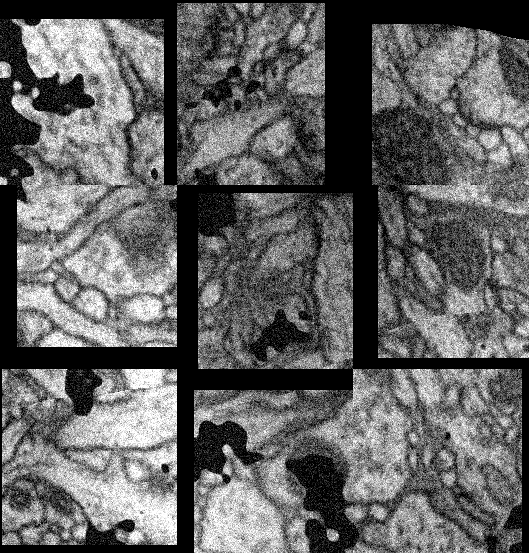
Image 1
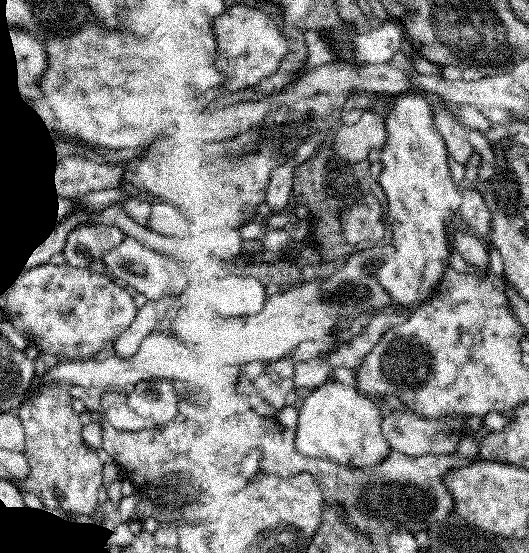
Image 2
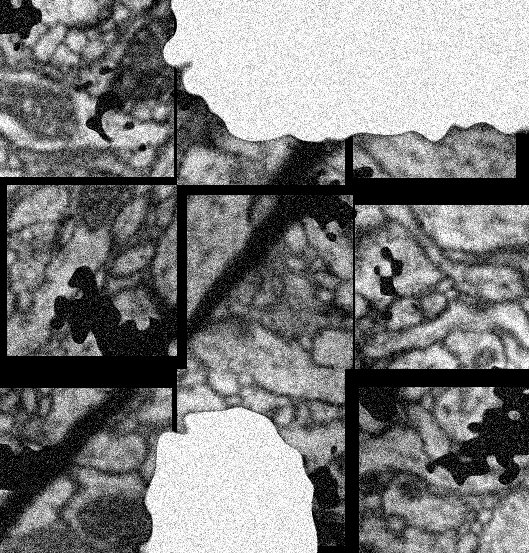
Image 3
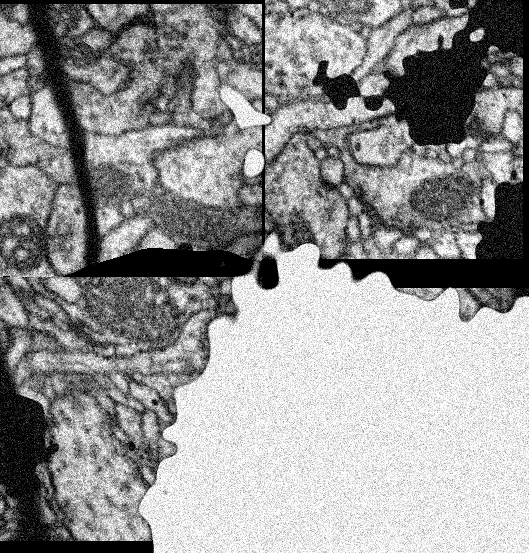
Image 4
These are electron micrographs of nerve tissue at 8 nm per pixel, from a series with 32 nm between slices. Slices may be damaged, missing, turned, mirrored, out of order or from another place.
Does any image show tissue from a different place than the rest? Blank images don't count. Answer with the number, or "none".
none

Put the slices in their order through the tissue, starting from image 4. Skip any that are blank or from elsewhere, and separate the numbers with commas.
4, 2, 3, 1

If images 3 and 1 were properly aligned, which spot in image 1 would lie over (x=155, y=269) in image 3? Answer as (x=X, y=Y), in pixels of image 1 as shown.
(x=396, y=320)

